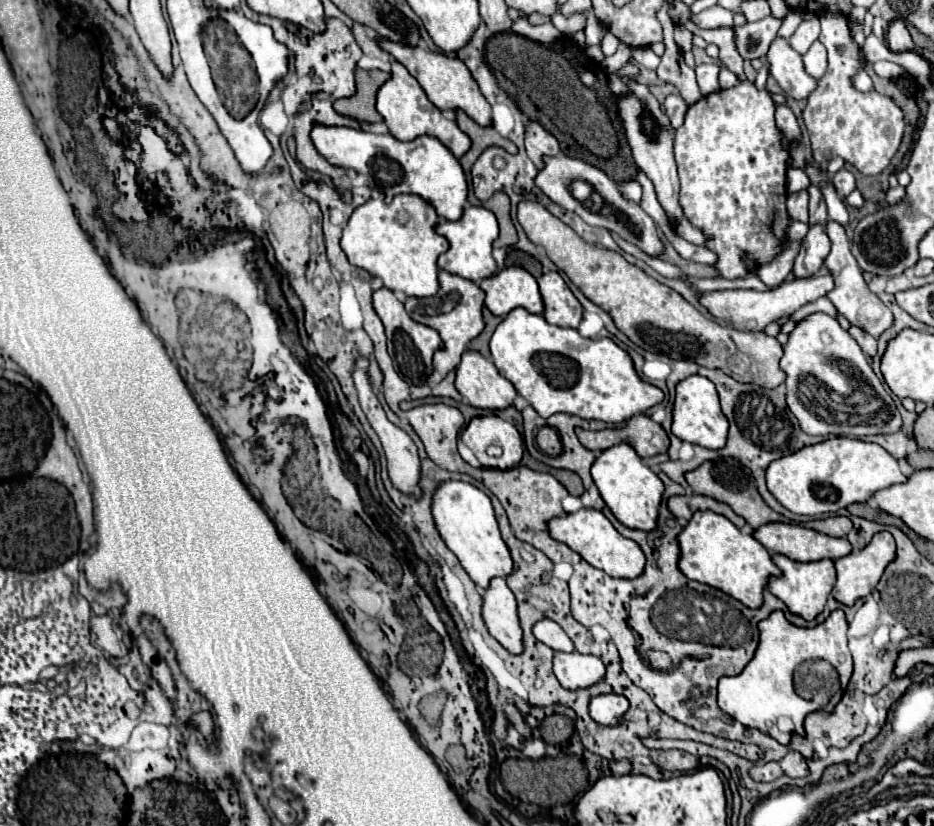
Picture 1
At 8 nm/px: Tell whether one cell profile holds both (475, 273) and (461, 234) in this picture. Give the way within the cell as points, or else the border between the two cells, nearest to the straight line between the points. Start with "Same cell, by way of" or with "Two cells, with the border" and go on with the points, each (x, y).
Same cell, by way of (462, 263), (466, 248)

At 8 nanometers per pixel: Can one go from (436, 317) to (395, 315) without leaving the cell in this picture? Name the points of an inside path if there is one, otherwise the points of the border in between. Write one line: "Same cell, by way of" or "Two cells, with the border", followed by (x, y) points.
Two cells, with the border (403, 300), (408, 316), (412, 320), (424, 324), (424, 326), (434, 328), (442, 339), (442, 348), (434, 352), (432, 358), (433, 370), (431, 372)

